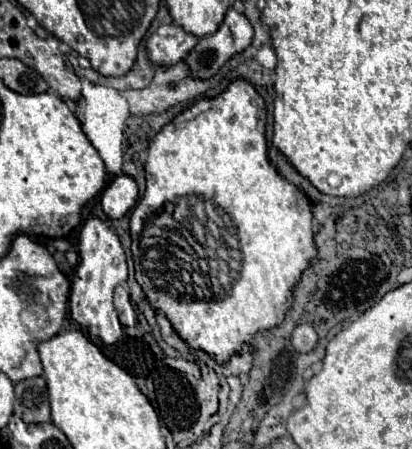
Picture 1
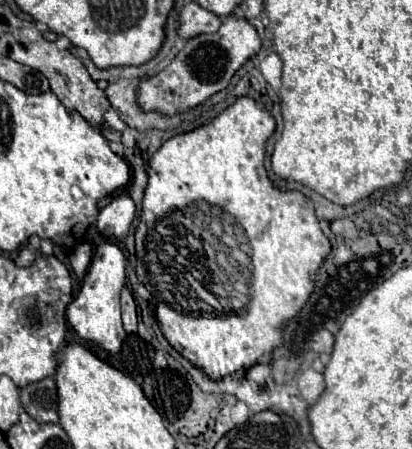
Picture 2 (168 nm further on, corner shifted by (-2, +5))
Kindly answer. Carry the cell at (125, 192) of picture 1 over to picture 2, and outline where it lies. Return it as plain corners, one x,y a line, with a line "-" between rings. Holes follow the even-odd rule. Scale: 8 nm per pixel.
128,194
116,196
112,202
108,202
100,214
98,214
98,232
106,238
114,238
118,242
124,240
128,234
132,220
134,220
134,202

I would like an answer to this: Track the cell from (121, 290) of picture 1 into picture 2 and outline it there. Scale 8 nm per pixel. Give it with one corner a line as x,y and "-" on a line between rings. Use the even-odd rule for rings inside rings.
128,288
122,290
122,322
128,334
136,332
136,304

